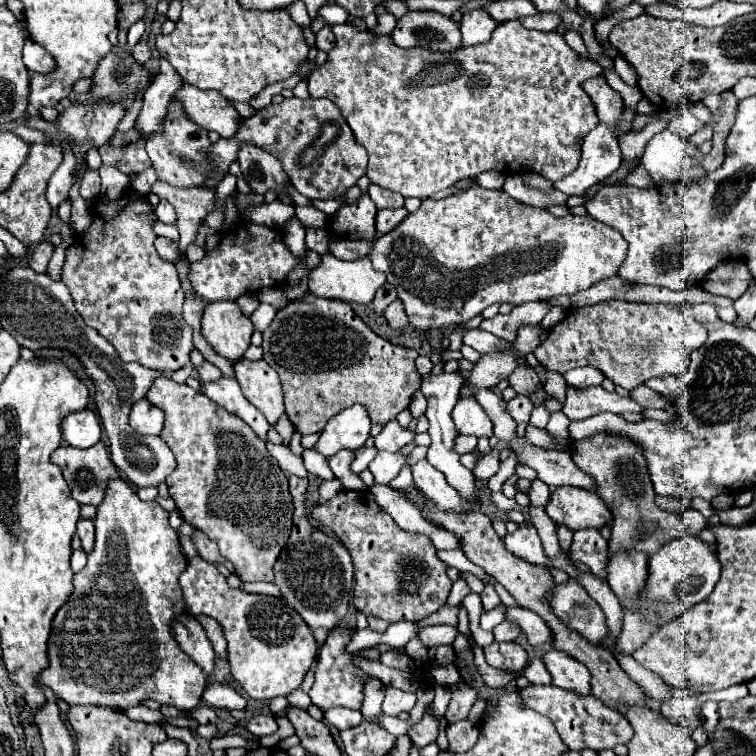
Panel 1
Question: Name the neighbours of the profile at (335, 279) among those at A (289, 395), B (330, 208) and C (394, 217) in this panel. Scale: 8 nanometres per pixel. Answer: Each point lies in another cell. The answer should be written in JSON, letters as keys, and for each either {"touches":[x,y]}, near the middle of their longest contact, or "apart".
{"A":{"touches":[329,298]},"B":"apart","C":"apart"}

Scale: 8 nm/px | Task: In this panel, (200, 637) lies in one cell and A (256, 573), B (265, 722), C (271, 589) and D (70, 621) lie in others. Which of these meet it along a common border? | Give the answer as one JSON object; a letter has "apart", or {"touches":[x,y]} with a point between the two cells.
{"A":"apart","B":"apart","C":"apart","D":{"touches":[183,649]}}

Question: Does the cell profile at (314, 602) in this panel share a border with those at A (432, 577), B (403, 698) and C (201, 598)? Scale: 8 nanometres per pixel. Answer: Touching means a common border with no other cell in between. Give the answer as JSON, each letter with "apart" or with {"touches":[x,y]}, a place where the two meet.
{"A":{"touches":[348,552]},"B":"apart","C":{"touches":[297,613]}}

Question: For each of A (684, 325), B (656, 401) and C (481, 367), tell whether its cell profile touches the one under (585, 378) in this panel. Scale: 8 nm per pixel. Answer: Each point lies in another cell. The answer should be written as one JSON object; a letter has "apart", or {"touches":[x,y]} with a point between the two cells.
{"A":{"touches":[585,366]},"B":"apart","C":"apart"}

